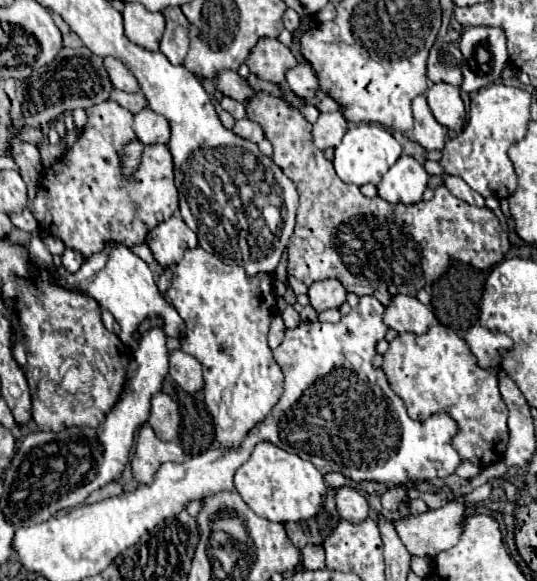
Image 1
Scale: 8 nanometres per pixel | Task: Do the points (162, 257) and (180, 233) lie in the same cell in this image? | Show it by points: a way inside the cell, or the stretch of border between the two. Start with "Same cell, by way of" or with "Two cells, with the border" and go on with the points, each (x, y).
Same cell, by way of (169, 246)

